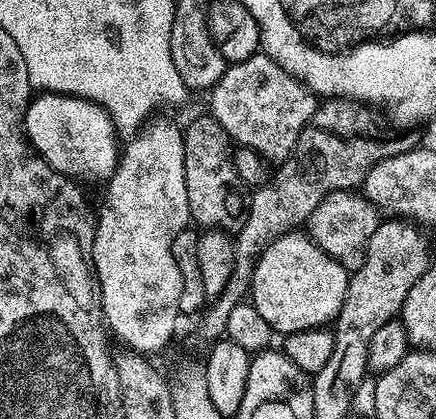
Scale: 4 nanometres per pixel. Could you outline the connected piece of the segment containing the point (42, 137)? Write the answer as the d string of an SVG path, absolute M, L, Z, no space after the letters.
M64 92L36 95L23 116L23 135L48 166L76 182L106 182L119 167L121 140L115 123L110 113L92 100L67 96Z

